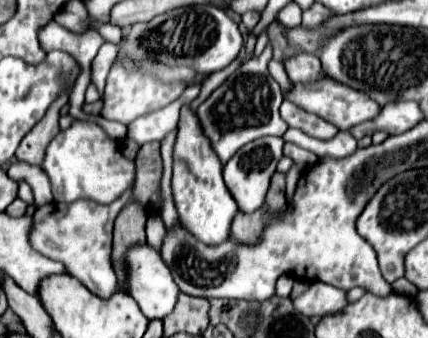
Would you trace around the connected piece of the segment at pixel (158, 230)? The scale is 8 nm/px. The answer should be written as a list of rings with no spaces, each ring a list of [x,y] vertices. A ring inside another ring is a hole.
[[[158,215],[148,219],[148,225],[146,225],[146,235],[148,235],[146,243],[148,243],[150,247],[154,247],[156,251],[160,251],[160,247],[162,247],[162,243],[164,243],[166,227],[164,227],[164,223],[162,223],[162,219],[160,219]]]

